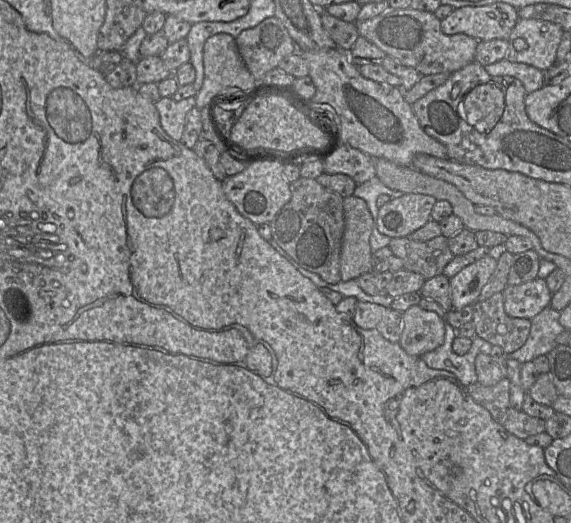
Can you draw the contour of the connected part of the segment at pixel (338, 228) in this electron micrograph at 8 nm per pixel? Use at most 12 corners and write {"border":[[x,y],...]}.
{"border":[[290,184],[272,238],[324,281],[341,281],[343,199]]}

